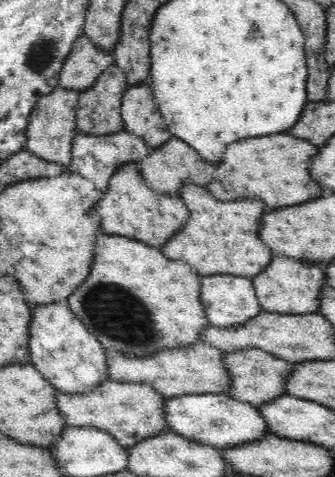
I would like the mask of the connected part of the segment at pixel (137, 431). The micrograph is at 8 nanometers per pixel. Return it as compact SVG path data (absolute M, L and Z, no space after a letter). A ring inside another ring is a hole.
M108 380L100 383L98 389L84 394L70 394L58 390L55 396L58 412L62 412L68 426L97 427L107 431L126 448L156 435L159 431L169 431L164 416L165 396L145 384Z

